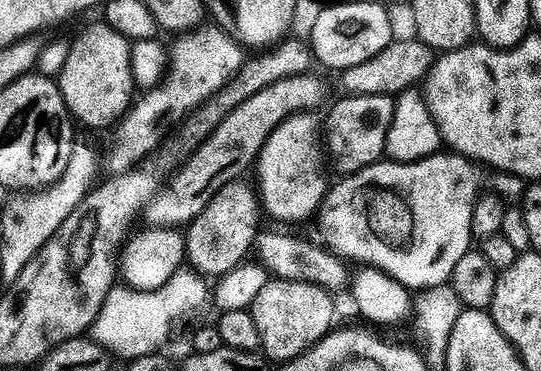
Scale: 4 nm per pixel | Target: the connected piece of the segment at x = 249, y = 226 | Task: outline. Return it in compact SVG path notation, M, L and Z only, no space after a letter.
M234 182L218 192L213 201L187 228L187 260L192 271L202 277L222 278L246 263L245 255L254 251L263 217L258 193L245 182Z

